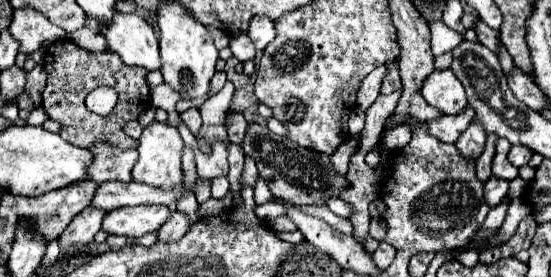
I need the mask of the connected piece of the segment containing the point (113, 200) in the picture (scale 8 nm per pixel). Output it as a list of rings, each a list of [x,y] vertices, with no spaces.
[[[102,182],[90,206],[114,210],[138,204],[164,204],[170,210],[174,210],[184,192],[186,192],[184,184],[182,188],[174,188],[174,192],[162,192],[160,188],[150,188],[148,184],[138,182]]]

